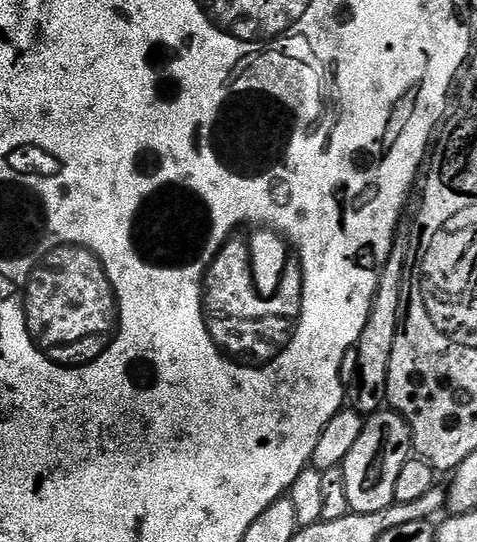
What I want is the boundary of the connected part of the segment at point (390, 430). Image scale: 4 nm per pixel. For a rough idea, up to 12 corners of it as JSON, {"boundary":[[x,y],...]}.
{"boundary":[[371,413],[341,469],[352,513],[395,504],[410,424]]}

